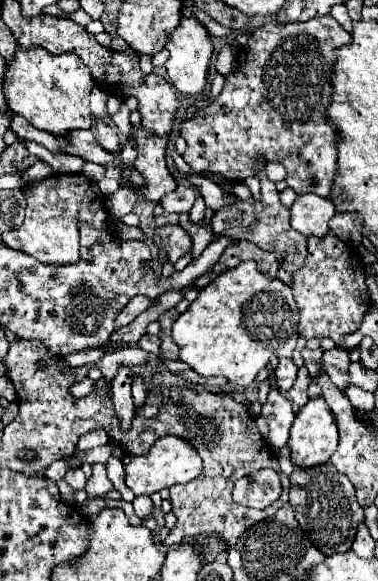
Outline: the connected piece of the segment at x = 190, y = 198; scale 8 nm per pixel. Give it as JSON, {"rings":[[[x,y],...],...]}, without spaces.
{"rings":[[[178,185],[174,193],[160,199],[160,205],[168,213],[188,213],[198,197],[200,197],[200,191],[194,189],[192,185]]]}

